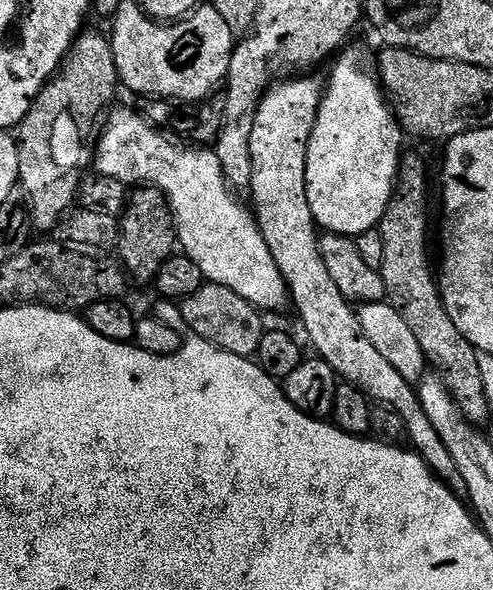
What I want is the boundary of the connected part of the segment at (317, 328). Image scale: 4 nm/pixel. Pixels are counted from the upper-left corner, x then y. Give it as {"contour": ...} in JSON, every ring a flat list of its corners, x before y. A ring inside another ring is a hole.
{"contour":[[290,76,275,82,258,105,250,137,252,180,248,193,254,200,252,213,264,236,264,244,268,244,268,252,272,252,272,260,276,260,276,268,280,268,280,276,284,276,292,310,294,306,303,328,306,329,307,336,310,337,311,344,314,345,313,353,324,359,343,383,350,383,362,391,366,398,375,403,383,402,388,409,395,410,399,420,402,421,403,428,406,429,407,436,410,437,409,445,426,461,426,467,441,478,451,490,462,492,464,480,460,480,456,460,452,460,448,448,444,448,444,440,440,440,436,428,432,428,432,420,428,420,427,414,424,413,417,389,408,380,404,380,404,376,400,376,400,372,396,372,396,368,392,368,392,364,388,364,388,360,380,356,380,351,368,341,368,336,364,336,355,307,340,292,340,288,336,288,332,275,328,273,328,268,324,264,324,256,320,256,318,243,320,227,312,216,312,208,308,204,306,191,306,161,312,128,316,124,316,116,322,103,324,86,321,81,318,83,316,79,306,77,310,76]]}

